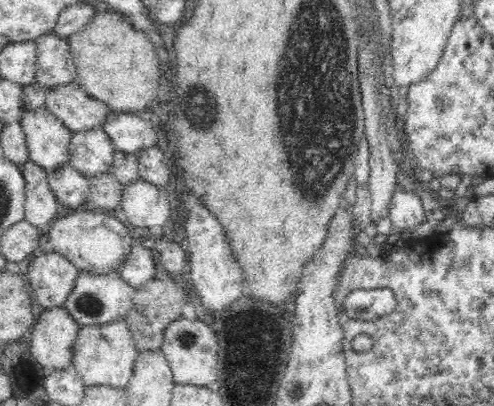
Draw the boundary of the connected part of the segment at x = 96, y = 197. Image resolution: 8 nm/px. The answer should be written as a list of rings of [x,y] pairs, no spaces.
[[[103,172],[90,176],[90,190],[86,207],[107,212],[117,209],[121,203],[122,191],[125,186],[112,172]]]

